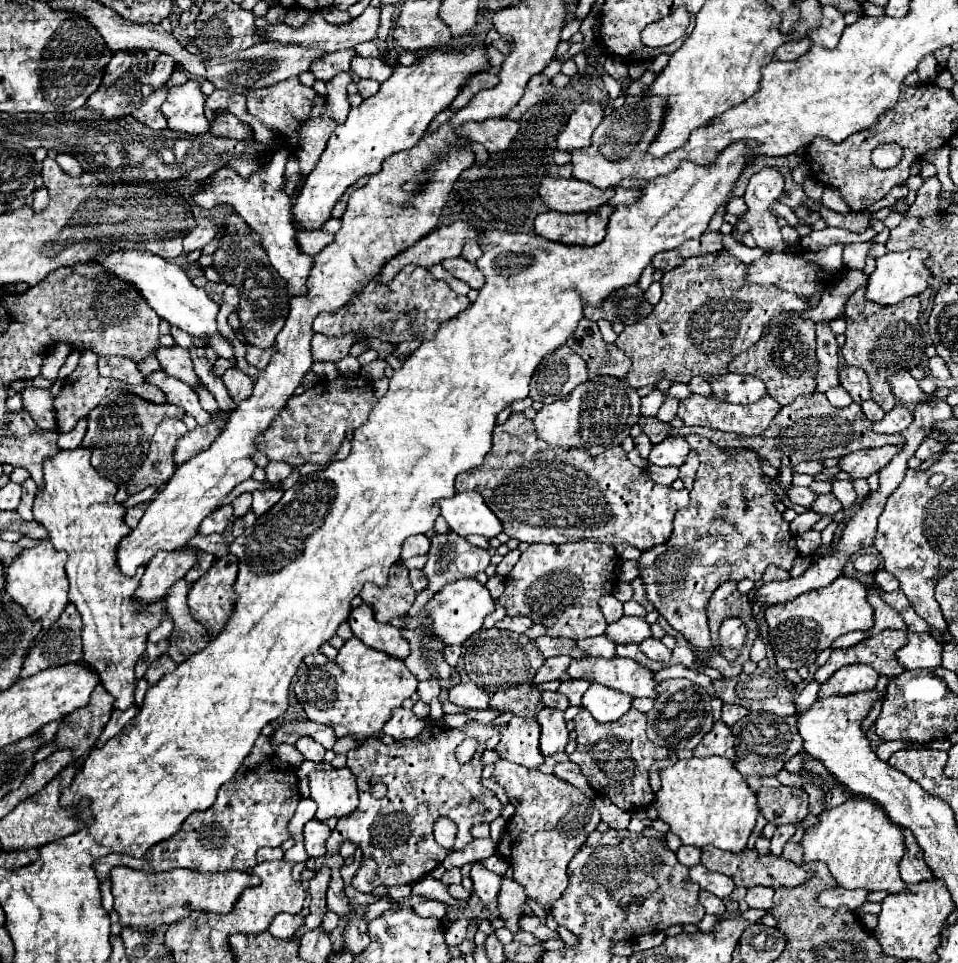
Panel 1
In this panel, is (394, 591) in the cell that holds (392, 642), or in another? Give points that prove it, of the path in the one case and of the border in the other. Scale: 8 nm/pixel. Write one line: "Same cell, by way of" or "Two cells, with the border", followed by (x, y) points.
Two cells, with the border (364, 603), (367, 603), (368, 605), (372, 606), (376, 621), (382, 622), (383, 624), (397, 624)

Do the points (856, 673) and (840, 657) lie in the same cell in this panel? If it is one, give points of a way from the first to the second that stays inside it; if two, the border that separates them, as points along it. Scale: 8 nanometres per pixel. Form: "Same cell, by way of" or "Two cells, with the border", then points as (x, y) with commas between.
Two cells, with the border (821, 684), (824, 684), (831, 678), (839, 668), (851, 664), (861, 663), (871, 666), (873, 670), (878, 672), (878, 675)

